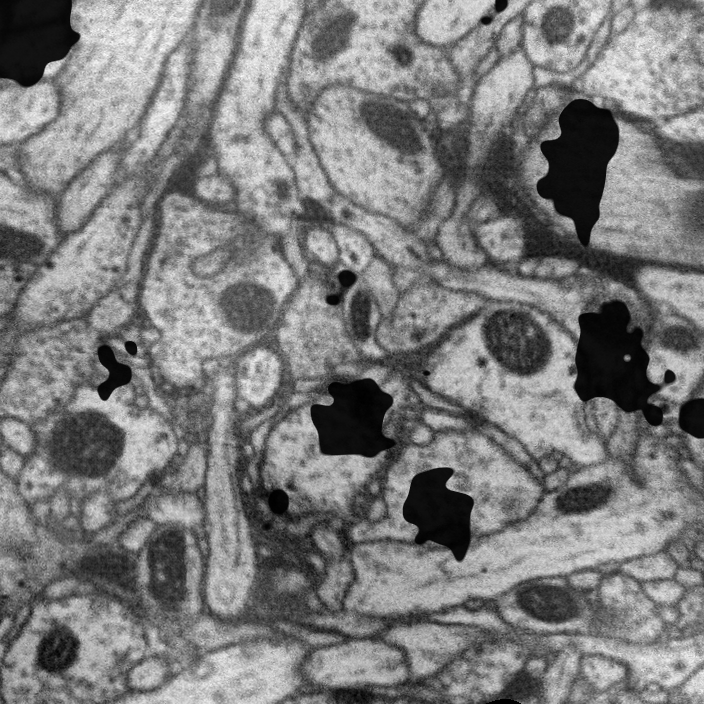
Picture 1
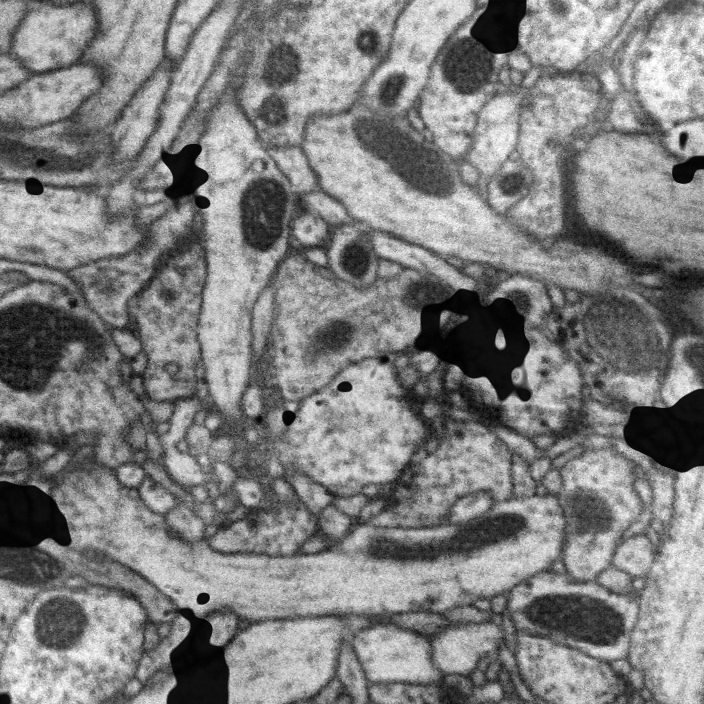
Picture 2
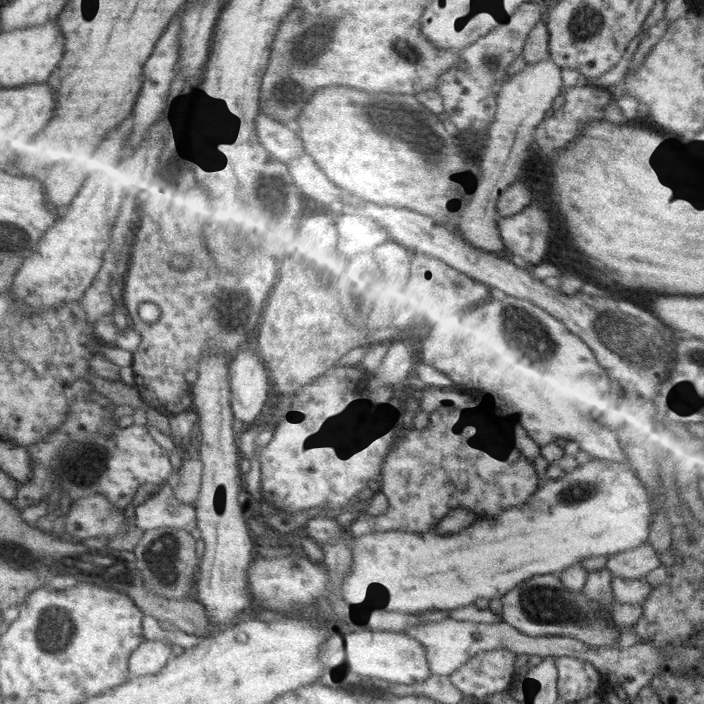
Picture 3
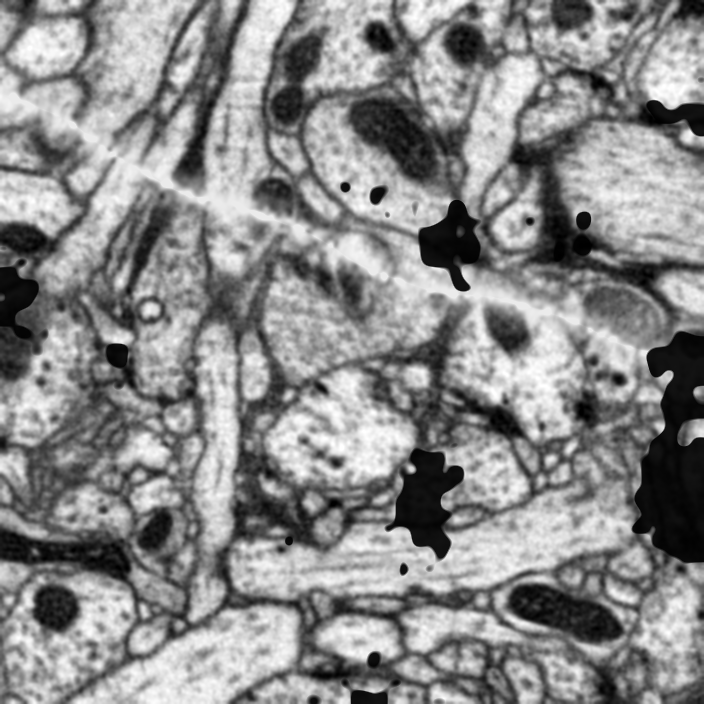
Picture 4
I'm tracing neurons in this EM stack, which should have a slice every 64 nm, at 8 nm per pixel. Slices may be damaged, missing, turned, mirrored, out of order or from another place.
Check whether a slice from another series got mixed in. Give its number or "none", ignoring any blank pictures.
none

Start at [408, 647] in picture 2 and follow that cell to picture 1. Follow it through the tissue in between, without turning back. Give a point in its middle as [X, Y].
[351, 667]

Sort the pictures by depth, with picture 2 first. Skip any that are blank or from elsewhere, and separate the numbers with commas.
2, 4, 3, 1

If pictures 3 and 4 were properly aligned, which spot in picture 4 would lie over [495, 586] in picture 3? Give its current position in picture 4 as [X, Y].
[483, 579]

